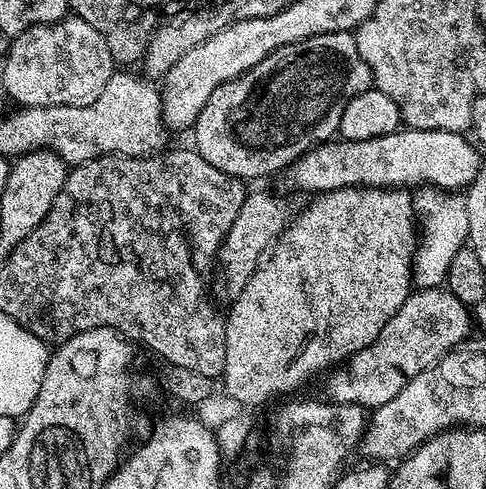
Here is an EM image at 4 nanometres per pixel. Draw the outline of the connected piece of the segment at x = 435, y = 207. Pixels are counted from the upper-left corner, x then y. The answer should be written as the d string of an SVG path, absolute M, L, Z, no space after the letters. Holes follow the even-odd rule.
M424 185L413 192L414 208L417 216L424 221L426 235L421 236L415 248L414 280L419 288L443 286L447 282L452 259L465 248L469 242L468 209L465 198L458 193L443 192L439 188ZM450 198L450 203L442 203L442 199Z

